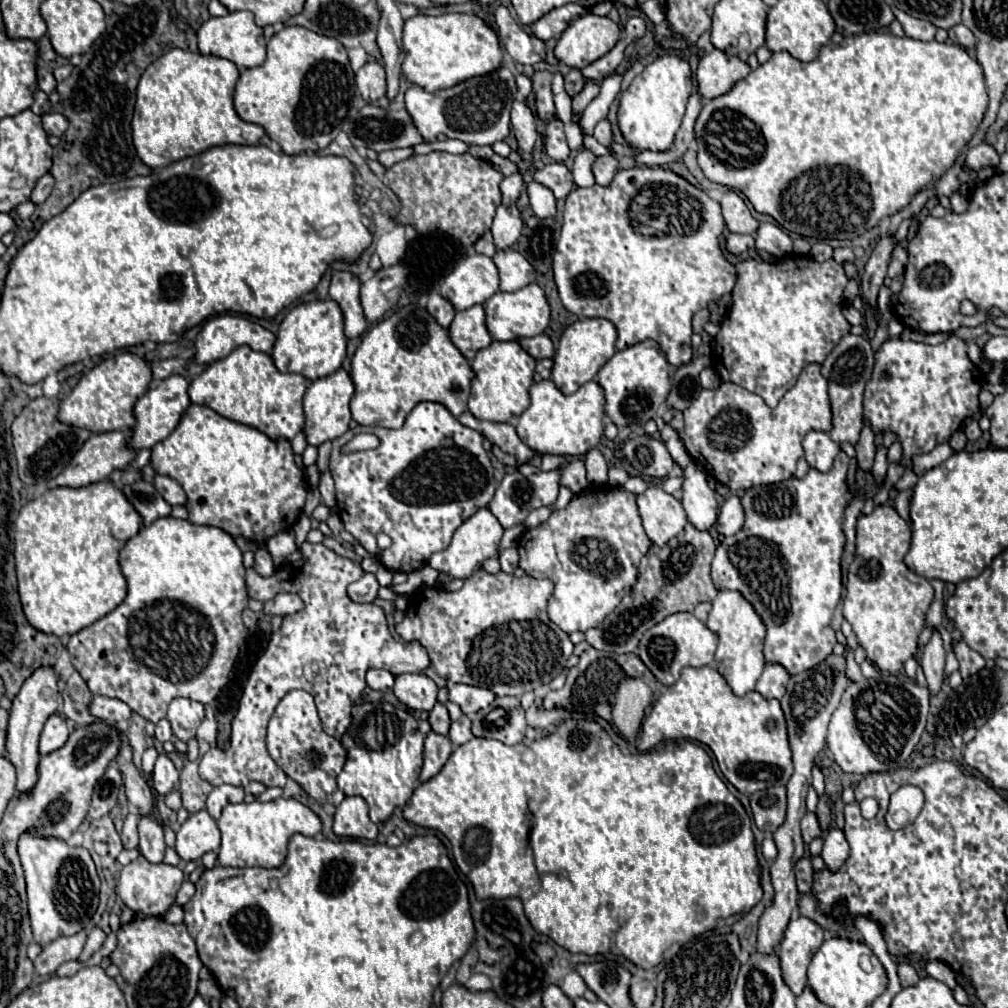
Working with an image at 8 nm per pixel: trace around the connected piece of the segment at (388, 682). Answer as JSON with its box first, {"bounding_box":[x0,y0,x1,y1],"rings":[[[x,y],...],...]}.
{"bounding_box":[367,669,393,691],"rings":[[[369,669],[367,671],[367,685],[377,691],[387,691],[393,687],[393,675],[385,669]]]}

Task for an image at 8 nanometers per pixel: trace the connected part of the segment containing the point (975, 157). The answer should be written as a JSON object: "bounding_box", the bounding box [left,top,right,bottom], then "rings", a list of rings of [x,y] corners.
{"bounding_box":[963,143,1000,173],"rings":[[[979,143],[977,147],[971,147],[965,151],[963,169],[979,173],[983,167],[996,167],[999,164],[1000,156],[995,153],[993,147],[987,147],[987,143]]]}

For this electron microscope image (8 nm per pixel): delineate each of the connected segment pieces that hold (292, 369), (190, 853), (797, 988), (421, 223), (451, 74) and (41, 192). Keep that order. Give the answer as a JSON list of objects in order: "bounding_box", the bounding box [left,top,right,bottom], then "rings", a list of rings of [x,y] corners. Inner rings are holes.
[{"bounding_box":[271,301,347,381],"rings":[[[311,301],[293,307],[279,325],[277,341],[271,349],[275,367],[281,373],[299,373],[309,381],[335,373],[345,359],[347,339],[343,335],[343,315],[335,301]]]},{"bounding_box":[175,811,219,861],"rings":[[[197,811],[179,827],[175,851],[183,861],[197,861],[209,851],[219,849],[219,829],[217,823],[207,815],[207,811]]]},{"bounding_box":[777,915,825,997],"rings":[[[795,915],[783,935],[783,941],[779,943],[777,955],[781,959],[781,971],[783,981],[789,985],[795,997],[799,997],[807,985],[807,965],[811,963],[811,957],[815,951],[823,945],[825,931],[815,925],[813,921]]]},{"bounding_box":[383,151,505,245],"rings":[[[433,151],[429,155],[415,155],[393,165],[385,175],[383,183],[395,191],[401,201],[399,215],[395,217],[401,225],[415,225],[421,233],[435,229],[445,231],[459,239],[463,245],[473,245],[493,223],[495,211],[503,201],[499,183],[505,179],[489,161],[477,159],[469,153],[453,155]]]},{"bounding_box":[403,13,501,91],"rings":[[[469,13],[415,15],[403,25],[403,75],[425,91],[449,89],[475,75],[487,75],[501,65],[501,47],[495,31]]]},{"bounding_box":[29,173,53,205],"rings":[[[47,173],[47,175],[43,175],[43,177],[35,183],[29,201],[33,201],[35,205],[41,205],[41,203],[47,199],[47,195],[51,193],[51,187],[53,187],[53,179],[51,179],[51,175]]]}]

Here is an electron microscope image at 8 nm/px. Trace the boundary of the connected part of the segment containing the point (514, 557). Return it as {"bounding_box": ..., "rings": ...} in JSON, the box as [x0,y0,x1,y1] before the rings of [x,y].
{"bounding_box":[499,547,519,573],"rings":[[[511,547],[511,549],[505,549],[499,553],[499,563],[501,563],[501,571],[505,573],[513,573],[517,569],[517,563],[519,563],[519,555],[517,555],[517,549]]]}

